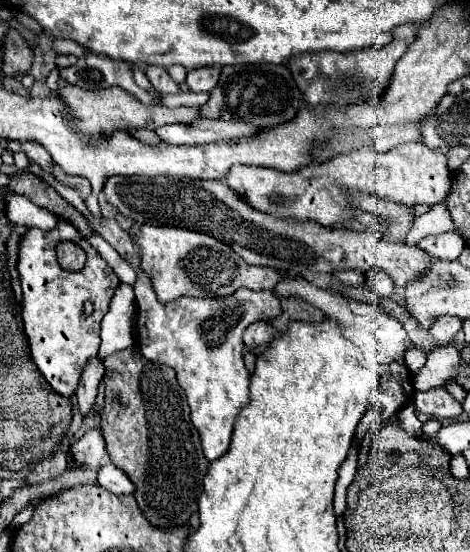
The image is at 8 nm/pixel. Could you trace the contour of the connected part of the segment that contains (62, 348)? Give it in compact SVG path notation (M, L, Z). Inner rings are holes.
M58 219L58 227L54 231L28 229L20 243L18 255L18 273L22 281L22 319L24 333L30 343L30 355L40 373L64 397L72 397L78 389L78 381L82 369L90 357L98 355L100 333L98 325L108 311L110 297L118 287L118 277L112 267L98 255L98 251L80 237L80 233L64 219ZM62 239L70 239L78 243L86 253L86 265L82 271L70 273L60 267L56 261L56 245ZM90 299L94 303L94 313L84 315L82 303Z

